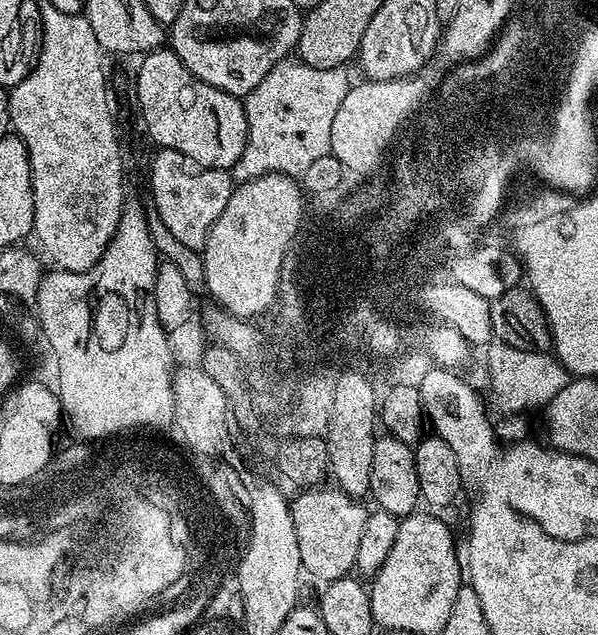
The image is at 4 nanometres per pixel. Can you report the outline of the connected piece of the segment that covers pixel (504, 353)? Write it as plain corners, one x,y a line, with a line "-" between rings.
516,343
497,344
490,344
484,350
485,365
489,368
489,381
493,384
493,391
497,395
497,405
506,414
525,415
529,413
528,409
540,410
569,384
570,374
565,372
556,356

